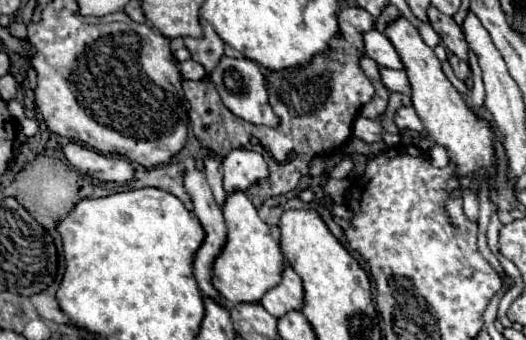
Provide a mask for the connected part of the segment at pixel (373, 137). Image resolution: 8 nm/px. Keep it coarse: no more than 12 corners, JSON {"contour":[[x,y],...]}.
{"contour":[[357,117],[353,135],[365,143],[383,139],[377,119]]}

